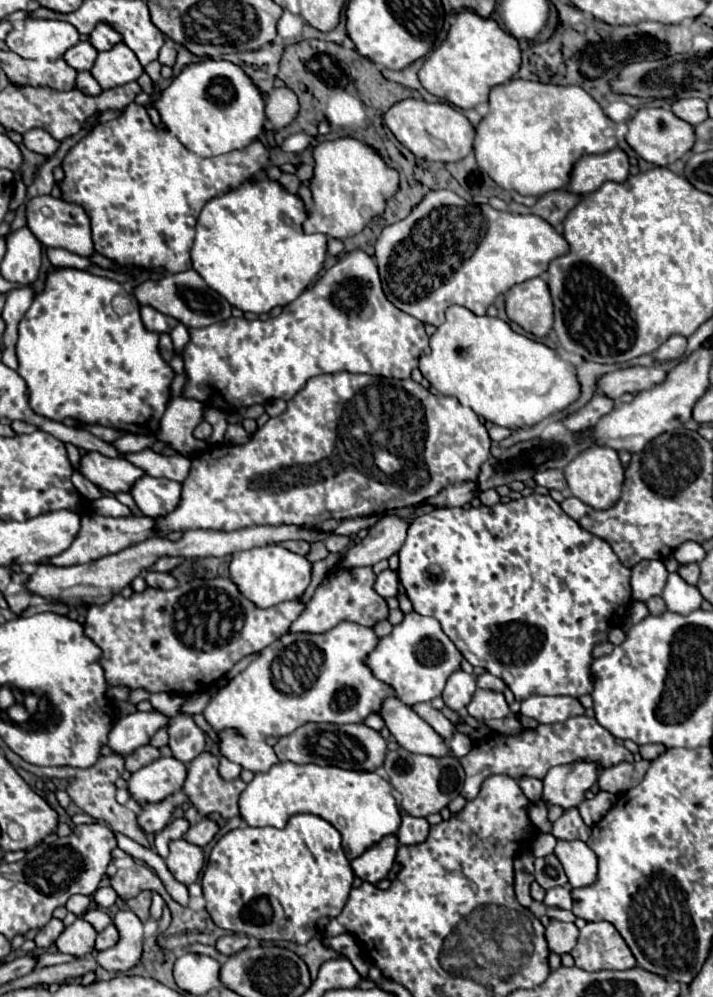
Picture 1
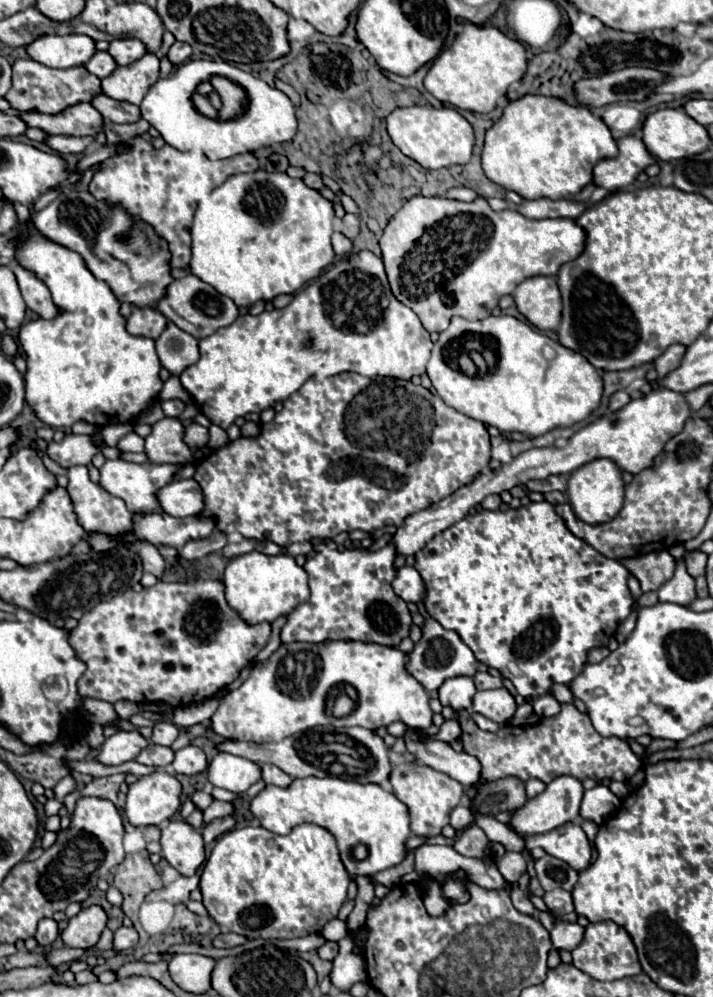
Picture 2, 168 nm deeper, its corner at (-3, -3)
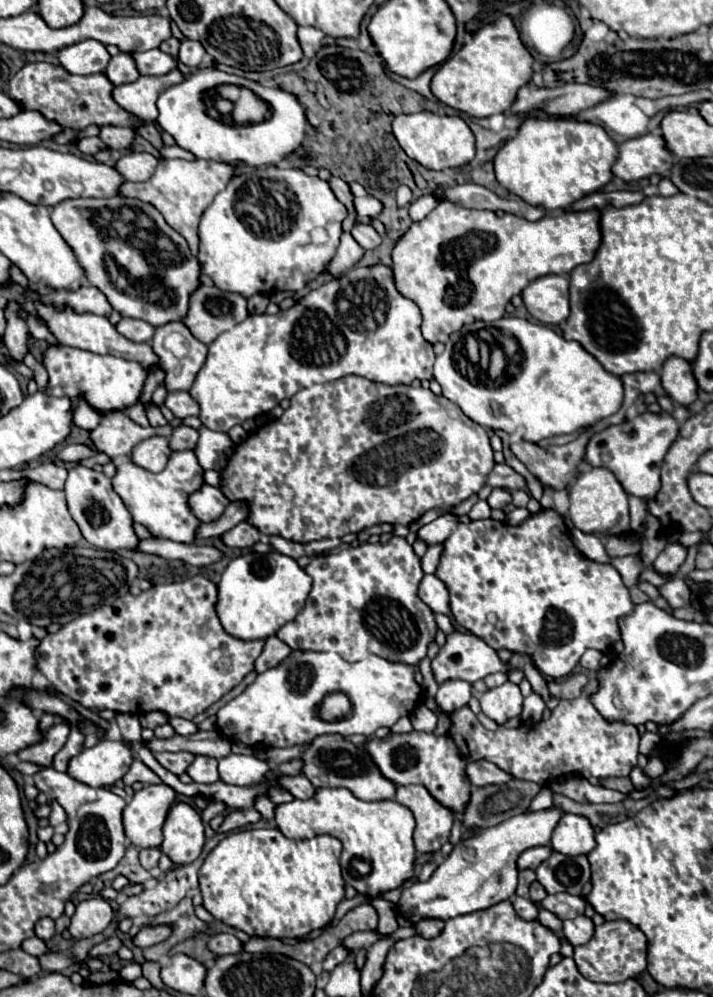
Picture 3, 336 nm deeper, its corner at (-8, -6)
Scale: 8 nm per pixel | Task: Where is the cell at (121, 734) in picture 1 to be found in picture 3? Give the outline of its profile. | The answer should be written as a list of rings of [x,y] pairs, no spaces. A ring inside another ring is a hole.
[[[107,739],[71,757],[67,775],[89,787],[109,787],[129,771],[131,763],[131,749],[123,741]]]

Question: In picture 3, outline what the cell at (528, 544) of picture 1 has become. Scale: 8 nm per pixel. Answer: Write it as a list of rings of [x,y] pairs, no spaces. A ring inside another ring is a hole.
[[[543,509],[519,527],[493,519],[459,523],[447,541],[435,575],[449,583],[455,621],[485,639],[493,649],[499,651],[505,647],[513,653],[533,655],[537,669],[541,669],[545,677],[557,679],[571,673],[585,649],[607,653],[611,645],[619,641],[617,617],[633,611],[629,591],[613,565],[595,563],[573,545],[557,511]]]

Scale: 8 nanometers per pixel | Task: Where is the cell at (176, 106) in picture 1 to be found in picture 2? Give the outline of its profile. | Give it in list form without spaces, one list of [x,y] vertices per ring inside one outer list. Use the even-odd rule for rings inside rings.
[[[196,60],[184,62],[174,74],[160,78],[156,84],[150,86],[148,94],[140,104],[142,118],[148,120],[166,140],[166,144],[182,150],[182,152],[204,152],[210,160],[230,158],[242,152],[256,152],[258,148],[272,146],[278,142],[288,142],[296,134],[296,116],[294,104],[288,100],[284,92],[278,88],[268,86],[264,80],[244,72],[228,62],[214,62],[214,60]],[[210,76],[226,76],[228,80],[240,84],[246,90],[246,110],[242,116],[232,120],[210,120],[202,116],[194,102],[192,94],[196,86],[206,82]]]

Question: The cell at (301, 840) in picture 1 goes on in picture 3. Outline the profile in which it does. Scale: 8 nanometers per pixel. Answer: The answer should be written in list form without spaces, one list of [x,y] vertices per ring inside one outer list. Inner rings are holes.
[[[277,827],[239,830],[227,835],[207,855],[199,869],[199,889],[203,895],[203,907],[217,919],[249,935],[295,939],[309,931],[321,929],[333,919],[337,905],[345,897],[345,883],[339,867],[341,841],[331,835],[317,835],[313,839],[293,841],[287,839]]]

